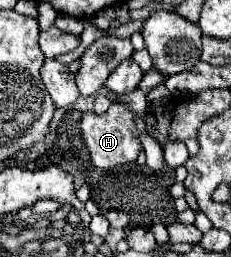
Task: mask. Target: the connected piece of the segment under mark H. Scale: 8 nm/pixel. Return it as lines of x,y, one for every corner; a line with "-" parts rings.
112,104
104,114
96,114
92,110
82,112
80,132
82,132
82,142
90,154
90,162
102,170
110,170
124,162
134,162
138,152
142,150
138,132
134,128
134,116
130,110
126,110
120,104

